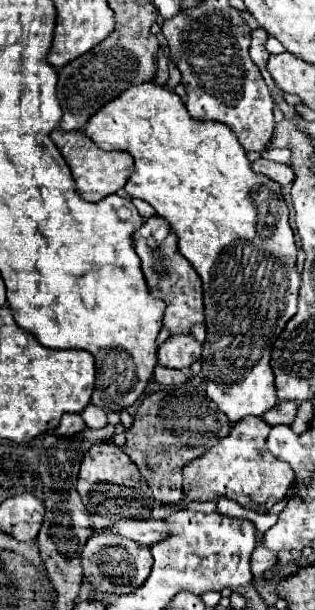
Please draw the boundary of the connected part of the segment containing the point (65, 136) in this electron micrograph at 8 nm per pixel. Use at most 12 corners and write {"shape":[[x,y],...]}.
{"shape":[[54,129],[84,201],[122,189],[134,161],[104,151],[82,131]]}

